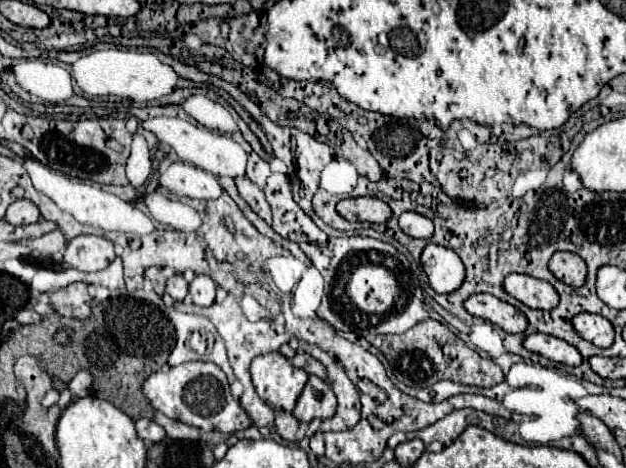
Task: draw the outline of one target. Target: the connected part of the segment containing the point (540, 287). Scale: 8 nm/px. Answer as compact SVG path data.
M522 273L508 275L504 279L504 289L514 299L518 299L520 303L524 303L530 309L550 311L560 301L556 289L548 281L542 281L542 279L530 277L530 275L522 275Z

